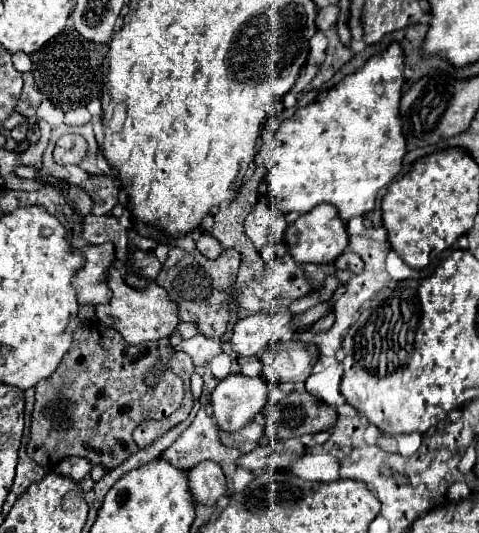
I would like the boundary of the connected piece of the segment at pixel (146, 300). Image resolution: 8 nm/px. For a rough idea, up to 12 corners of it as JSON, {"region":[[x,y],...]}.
{"region":[[109,269],[113,299],[95,309],[127,345],[171,337],[177,303],[151,281]]}

